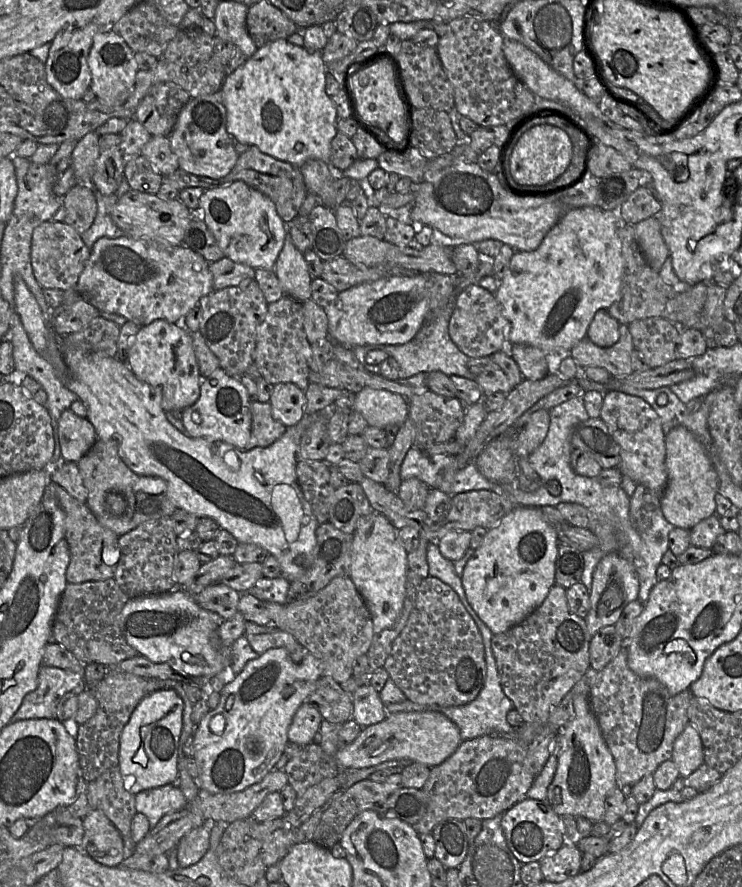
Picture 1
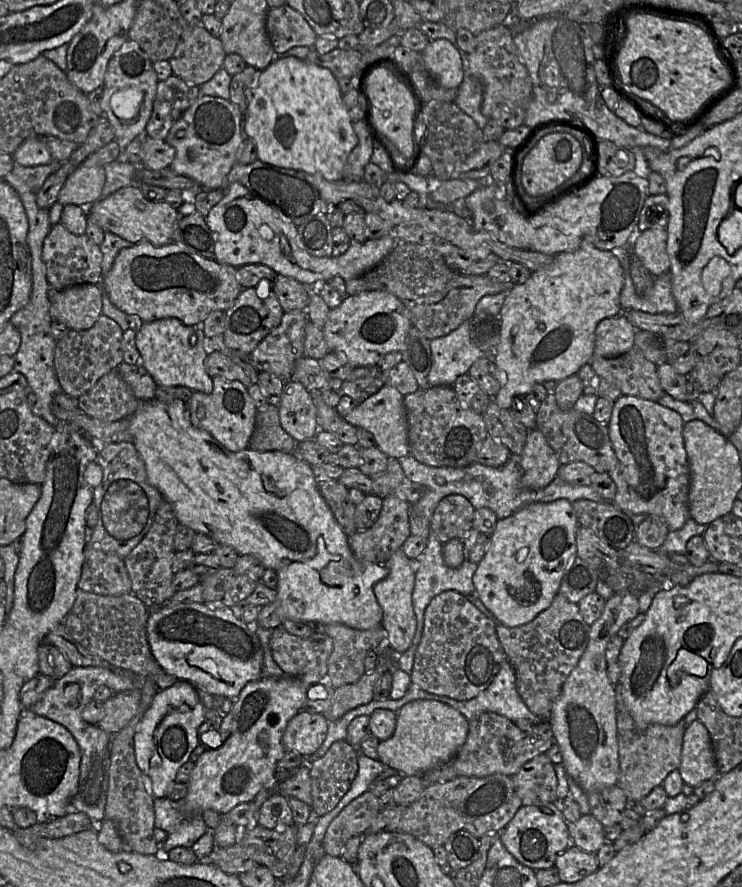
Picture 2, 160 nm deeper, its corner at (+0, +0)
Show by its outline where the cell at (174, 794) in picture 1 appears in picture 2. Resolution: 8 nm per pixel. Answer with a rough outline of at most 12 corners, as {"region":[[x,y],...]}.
{"region":[[154,799],[155,827],[168,836],[159,847],[191,848],[209,829],[183,802]]}

